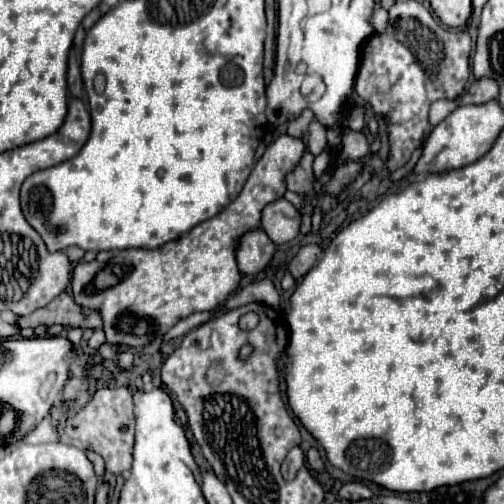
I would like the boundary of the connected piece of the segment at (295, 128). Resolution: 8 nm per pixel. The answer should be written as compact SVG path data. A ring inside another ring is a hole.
M309 109L303 111L299 119L295 119L295 121L289 123L289 131L287 131L287 133L289 133L291 137L305 139L305 137L307 137L307 131L309 131L309 123L311 123L313 119L315 119L315 117L313 117L313 113L311 113Z

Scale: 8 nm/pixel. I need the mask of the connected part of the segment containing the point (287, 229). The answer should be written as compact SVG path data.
M287 199L269 203L263 209L261 229L269 235L269 239L275 245L283 245L295 239L299 233L299 227L301 227L301 213Z

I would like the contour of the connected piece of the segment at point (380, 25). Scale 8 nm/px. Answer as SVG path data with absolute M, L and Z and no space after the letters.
M377 7L375 13L373 13L373 17L371 17L371 23L377 29L377 33L383 33L385 27L387 27L387 23L389 23L389 11L383 9L383 7Z

